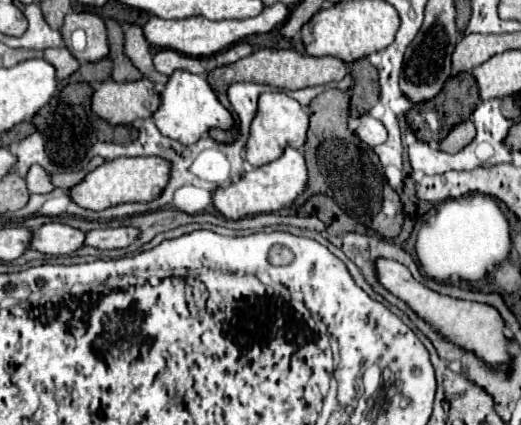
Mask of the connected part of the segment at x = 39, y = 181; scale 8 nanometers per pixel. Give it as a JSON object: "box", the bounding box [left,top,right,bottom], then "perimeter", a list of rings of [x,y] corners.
{"box":[26,165,54,193],"perimeter":[[[40,165],[30,167],[26,183],[28,183],[30,193],[52,193],[54,191],[54,183],[50,179],[50,173]]]}

